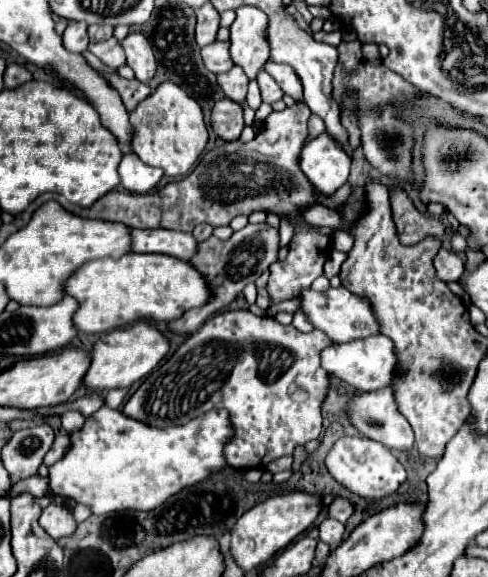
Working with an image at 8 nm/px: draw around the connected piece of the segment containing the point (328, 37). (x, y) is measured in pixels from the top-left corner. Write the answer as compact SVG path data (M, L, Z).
M340 30L333 32L315 32L315 34L311 34L315 40L319 40L319 42L325 42L329 45L337 47L342 42L342 33Z

